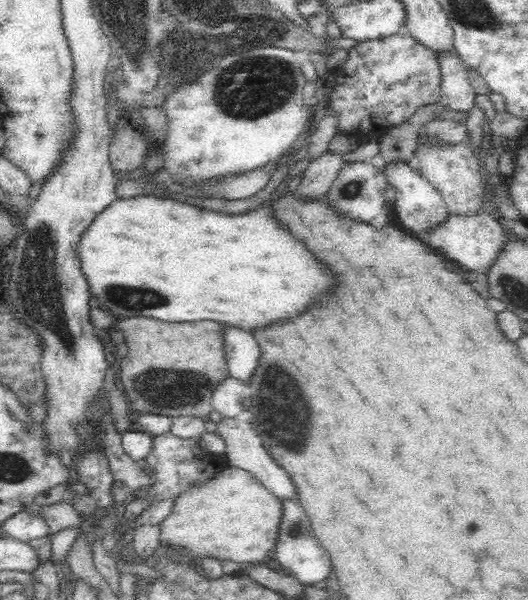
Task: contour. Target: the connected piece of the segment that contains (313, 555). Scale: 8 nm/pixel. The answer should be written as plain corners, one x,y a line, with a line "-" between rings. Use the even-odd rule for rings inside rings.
284,502
285,513
280,525
276,557
285,570
301,584
316,584
327,579
332,572
332,563
325,548
317,541
305,508
295,502

